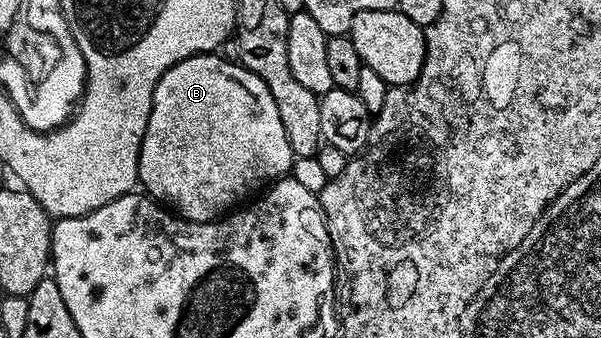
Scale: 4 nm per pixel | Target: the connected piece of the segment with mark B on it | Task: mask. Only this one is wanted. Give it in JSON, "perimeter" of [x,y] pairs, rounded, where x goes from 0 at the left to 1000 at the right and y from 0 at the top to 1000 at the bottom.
{"perimeter":[[[366,160],[318,166],[290,195],[283,195],[283,207],[276,207],[276,219],[270,219],[270,231],[263,231],[263,254],[256,254],[253,322],[250,325],[250,349],[243,361],[243,396],[236,408],[233,464],[230,467],[230,544],[255,592],[291,621],[309,651],[338,657],[371,642],[381,621],[404,607],[414,583],[431,571],[441,550],[478,524],[484,512],[479,506],[484,503],[486,482],[489,482],[483,408],[476,408],[476,373],[469,373],[463,314],[456,314],[456,278],[449,278],[443,243],[436,243],[436,231],[429,231],[429,219],[423,219],[414,201],[408,201],[404,189],[391,175],[386,178],[371,178]]]}

